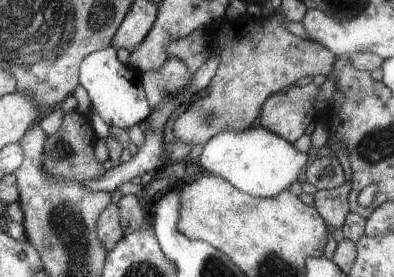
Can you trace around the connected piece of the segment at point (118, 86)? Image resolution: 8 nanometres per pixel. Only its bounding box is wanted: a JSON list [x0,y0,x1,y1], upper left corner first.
[78,48,152,130]

